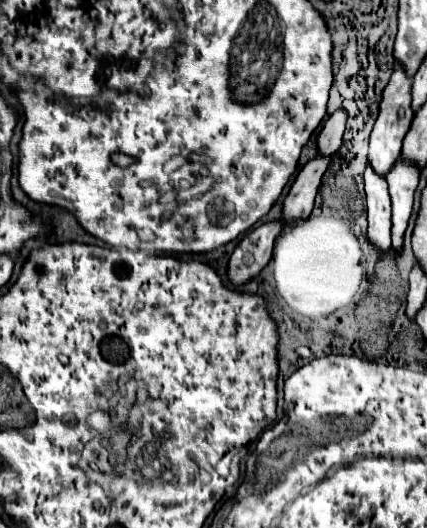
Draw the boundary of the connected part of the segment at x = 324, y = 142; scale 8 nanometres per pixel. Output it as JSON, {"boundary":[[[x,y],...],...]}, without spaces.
{"boundary":[[[337,110],[333,116],[329,116],[329,120],[323,124],[323,128],[319,130],[319,136],[317,136],[319,156],[329,156],[329,154],[337,152],[337,148],[341,146],[345,122],[347,122],[345,110]]]}

